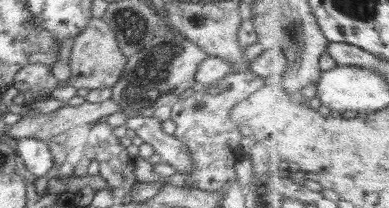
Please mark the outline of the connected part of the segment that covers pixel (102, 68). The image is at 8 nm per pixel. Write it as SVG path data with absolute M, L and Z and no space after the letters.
M92 18L88 26L74 38L74 44L69 57L72 72L68 86L82 89L112 88L123 73L127 64L127 55L120 49L112 28L102 19Z

